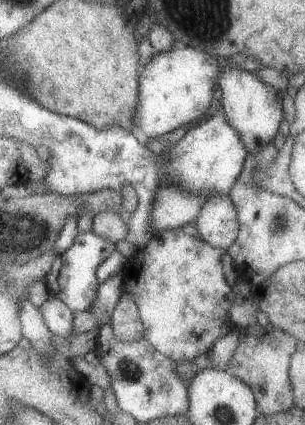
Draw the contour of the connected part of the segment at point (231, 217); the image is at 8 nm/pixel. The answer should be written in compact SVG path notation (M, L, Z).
M209 195L194 219L198 235L209 246L227 247L237 238L237 213L227 195Z

